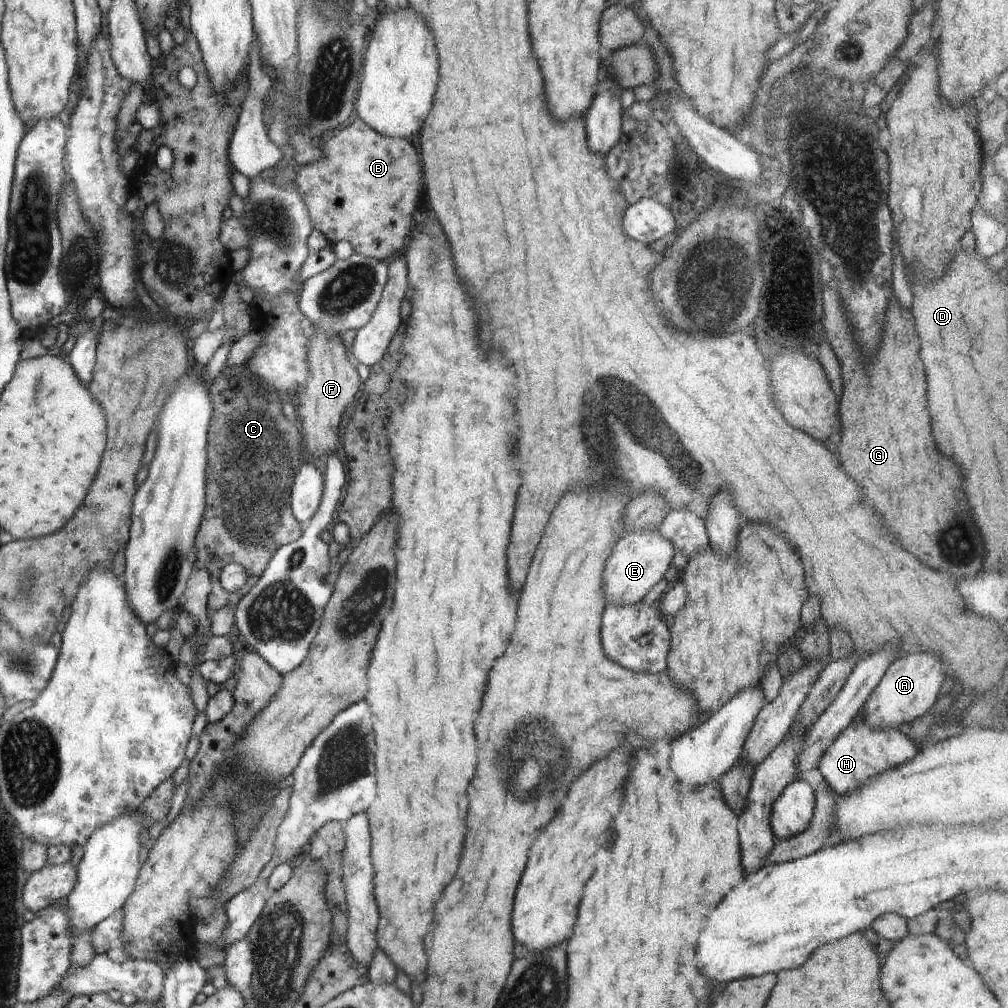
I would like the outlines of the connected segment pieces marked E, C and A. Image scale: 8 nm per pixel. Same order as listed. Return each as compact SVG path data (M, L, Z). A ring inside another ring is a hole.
M632 530L621 535L616 542L606 566L604 566L604 592L606 604L630 606L640 602L660 580L672 565L674 545L666 540L659 530Z
M224 368L210 388L212 404L216 404L216 416L212 416L208 430L206 500L210 512L204 512L204 524L196 538L198 560L194 562L196 568L206 569L210 574L212 592L208 596L207 612L228 606L235 608L238 600L260 580L276 550L302 536L300 522L289 505L289 491L297 469L305 461L305 454L302 454L304 436L292 422L288 422L297 420L294 407L283 402L280 412L274 412L274 400L252 396L252 392L258 390L254 382L248 384L246 380L244 384L244 380L232 380L234 372ZM250 460L256 460L256 464L250 464ZM228 563L241 564L248 576L246 584L236 592L226 592L220 582L222 569Z
M912 652L902 658L896 657L888 666L880 684L876 690L868 696L864 704L864 714L866 722L872 728L893 728L897 730L906 728L917 718L922 718L938 698L942 682L946 678L942 660L936 658L937 654L930 652Z

